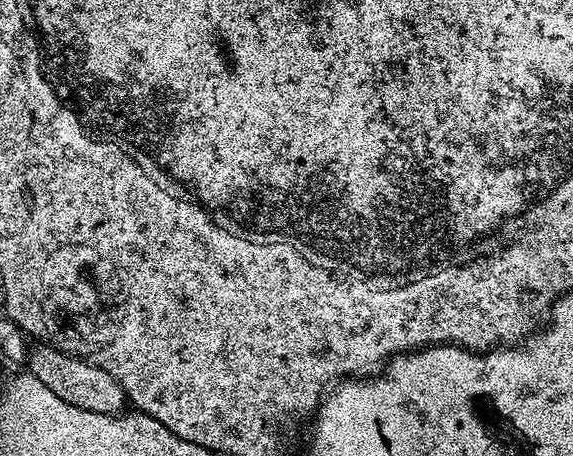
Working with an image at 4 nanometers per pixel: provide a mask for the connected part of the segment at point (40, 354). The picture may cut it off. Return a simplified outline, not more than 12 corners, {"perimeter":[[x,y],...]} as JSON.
{"perimeter":[[53,344],[28,351],[28,373],[59,400],[120,414],[125,390],[103,368]]}

